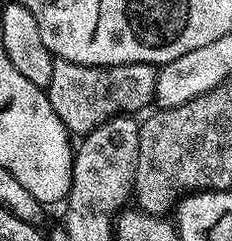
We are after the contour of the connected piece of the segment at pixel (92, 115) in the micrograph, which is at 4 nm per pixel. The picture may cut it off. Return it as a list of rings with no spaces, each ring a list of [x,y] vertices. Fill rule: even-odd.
[[[56,59],[53,78],[49,78],[49,86],[45,91],[57,118],[61,118],[67,131],[72,134],[86,134],[117,115],[139,114],[147,103],[150,105],[154,101],[158,77],[156,65],[153,64],[108,64],[106,68],[102,68],[92,64],[78,64]]]

